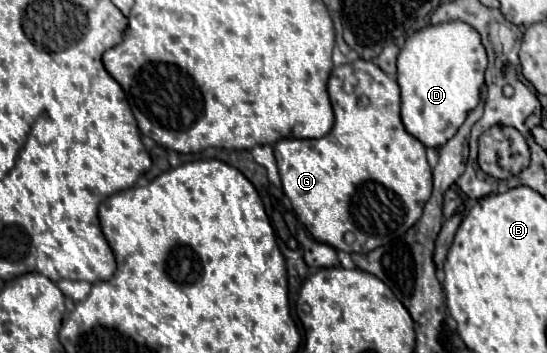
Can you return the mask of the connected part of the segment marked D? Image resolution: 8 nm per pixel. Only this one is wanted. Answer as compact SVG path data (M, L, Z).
M447 21L437 25L425 25L405 39L397 55L397 83L401 87L401 119L405 129L417 137L425 147L445 145L467 119L469 111L479 105L481 87L487 71L487 51L481 43L481 35L465 21Z

